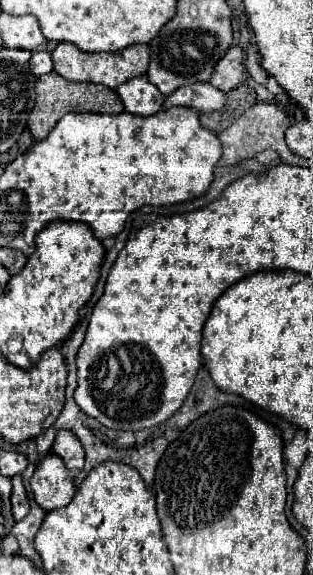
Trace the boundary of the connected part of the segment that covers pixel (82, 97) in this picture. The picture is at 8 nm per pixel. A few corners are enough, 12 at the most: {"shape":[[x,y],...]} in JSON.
{"shape":[[37,77],[29,131],[45,139],[65,113],[121,113],[117,93]]}

